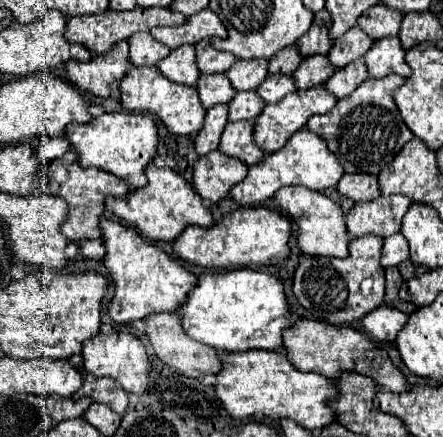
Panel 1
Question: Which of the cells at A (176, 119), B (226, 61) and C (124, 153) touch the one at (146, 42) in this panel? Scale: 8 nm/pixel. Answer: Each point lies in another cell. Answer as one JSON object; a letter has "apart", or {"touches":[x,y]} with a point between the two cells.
{"A":{"touches":[143,66]},"B":"apart","C":"apart"}

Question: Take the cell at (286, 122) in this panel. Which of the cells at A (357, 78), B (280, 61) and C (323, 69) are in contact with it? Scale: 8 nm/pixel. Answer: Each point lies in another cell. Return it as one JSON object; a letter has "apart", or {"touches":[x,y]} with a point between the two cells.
{"A":{"touches":[330,92]},"B":"apart","C":{"touches":[312,87]}}

